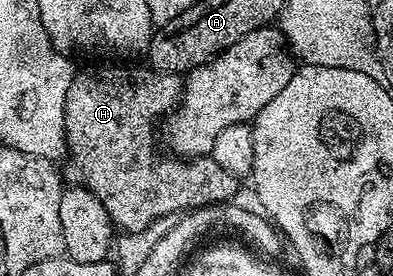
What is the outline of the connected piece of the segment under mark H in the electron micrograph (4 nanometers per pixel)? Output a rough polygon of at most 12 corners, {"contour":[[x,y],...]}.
{"contour":[[101,64],[65,97],[72,181],[121,232],[229,204],[211,156],[157,158],[180,74]]}

